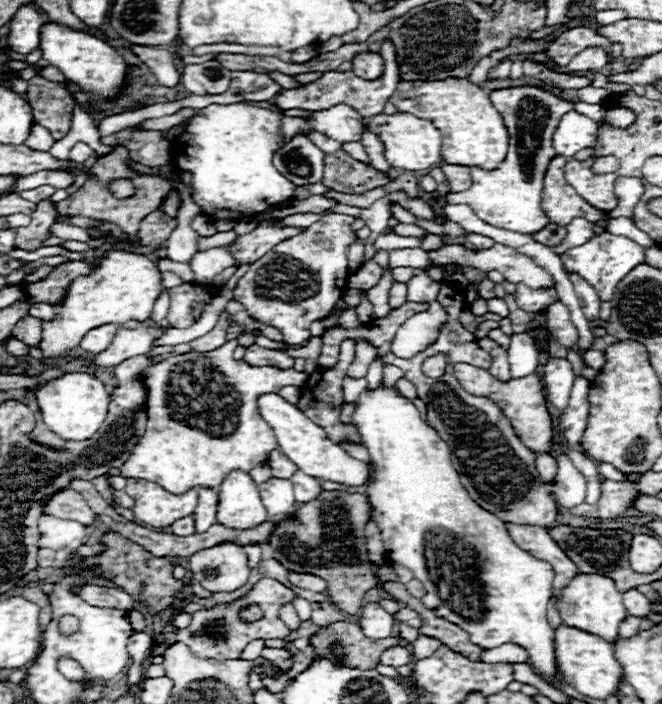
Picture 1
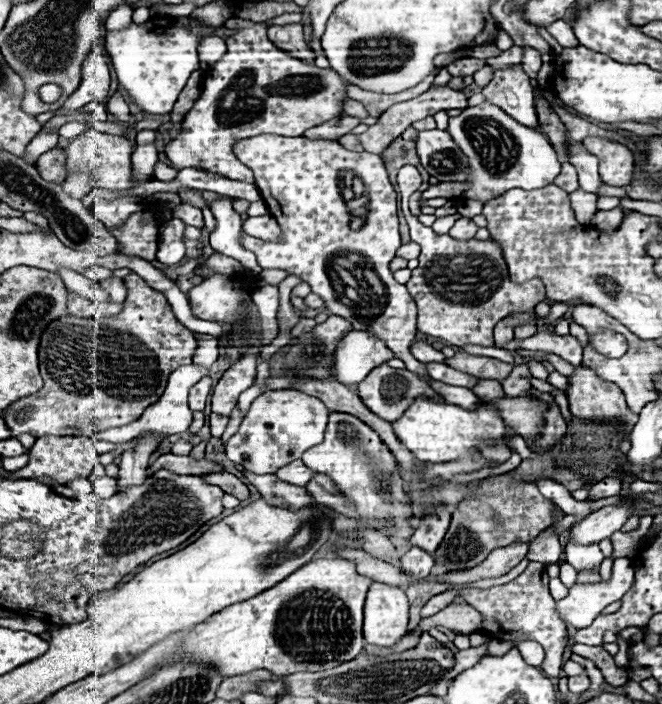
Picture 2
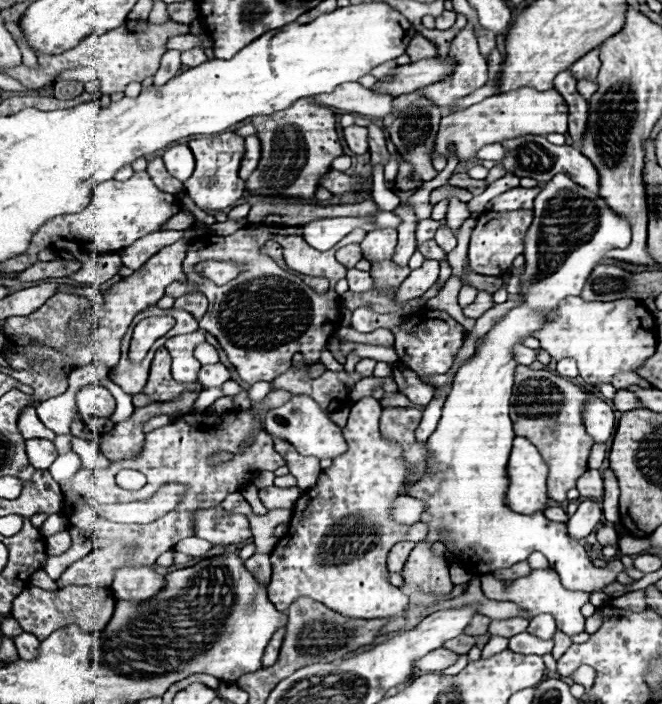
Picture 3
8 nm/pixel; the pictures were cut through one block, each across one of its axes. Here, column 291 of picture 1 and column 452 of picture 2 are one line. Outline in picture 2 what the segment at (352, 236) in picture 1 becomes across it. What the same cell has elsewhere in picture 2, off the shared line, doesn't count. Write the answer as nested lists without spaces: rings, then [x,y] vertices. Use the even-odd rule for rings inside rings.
[[[405,165],[399,170],[402,213],[410,226],[412,242],[422,246],[422,254],[418,258],[420,266],[412,270],[412,278],[406,282],[408,292],[418,304],[418,330],[440,338],[450,346],[494,346],[494,326],[514,312],[532,312],[534,306],[546,298],[544,284],[540,284],[540,280],[512,284],[504,258],[500,256],[500,246],[494,240],[480,242],[472,238],[462,242],[448,234],[440,236],[432,232],[432,228],[420,224],[409,209],[409,197],[421,184],[422,177],[416,167]]]

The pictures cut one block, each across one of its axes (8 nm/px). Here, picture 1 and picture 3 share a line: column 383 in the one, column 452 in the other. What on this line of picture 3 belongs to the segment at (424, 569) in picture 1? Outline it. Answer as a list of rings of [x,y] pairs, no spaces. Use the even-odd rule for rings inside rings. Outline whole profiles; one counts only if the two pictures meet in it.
[[[568,176],[548,180],[536,200],[534,220],[524,238],[526,266],[518,292],[522,304],[510,308],[482,338],[474,356],[458,368],[438,428],[428,438],[430,452],[436,452],[428,464],[446,462],[448,470],[444,474],[426,472],[422,480],[408,488],[408,496],[426,502],[426,512],[422,514],[422,522],[428,524],[426,540],[438,542],[440,530],[446,530],[460,550],[462,566],[470,572],[490,574],[526,560],[532,552],[542,552],[550,568],[560,574],[564,588],[594,592],[616,582],[616,576],[626,572],[620,560],[608,562],[606,568],[596,568],[588,560],[586,550],[568,536],[566,524],[550,522],[542,512],[516,514],[504,504],[508,488],[506,464],[516,436],[508,416],[518,366],[512,350],[522,344],[524,338],[534,336],[564,298],[582,294],[584,282],[592,270],[602,264],[608,250],[626,248],[630,244],[630,222],[608,208],[604,198],[588,192]]]

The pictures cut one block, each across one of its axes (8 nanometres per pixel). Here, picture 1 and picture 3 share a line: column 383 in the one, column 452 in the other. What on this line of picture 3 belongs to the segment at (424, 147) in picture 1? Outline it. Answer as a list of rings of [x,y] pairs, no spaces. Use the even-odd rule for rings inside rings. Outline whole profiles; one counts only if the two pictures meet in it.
[[[518,88],[490,96],[478,104],[472,104],[466,110],[444,116],[436,138],[434,158],[438,154],[444,154],[448,158],[450,144],[454,144],[460,160],[470,160],[474,158],[476,150],[480,150],[484,144],[496,144],[500,140],[526,136],[526,134],[554,134],[554,132],[566,134],[566,130],[568,130],[568,106],[556,90],[538,92],[534,88]]]

